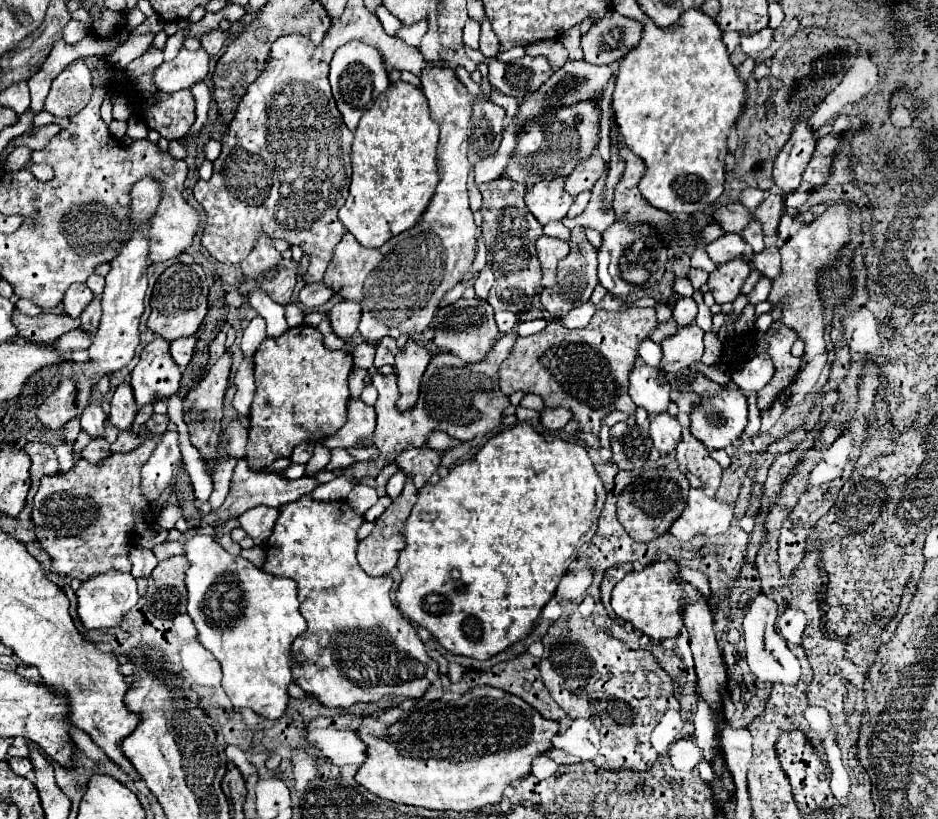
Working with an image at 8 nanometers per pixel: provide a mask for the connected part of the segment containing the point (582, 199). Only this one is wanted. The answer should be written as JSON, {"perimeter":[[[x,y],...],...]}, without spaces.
{"perimeter":[[[581,192],[581,194],[575,198],[575,202],[573,202],[573,206],[571,206],[567,218],[577,218],[577,216],[587,208],[589,198],[591,198],[591,192]]]}

